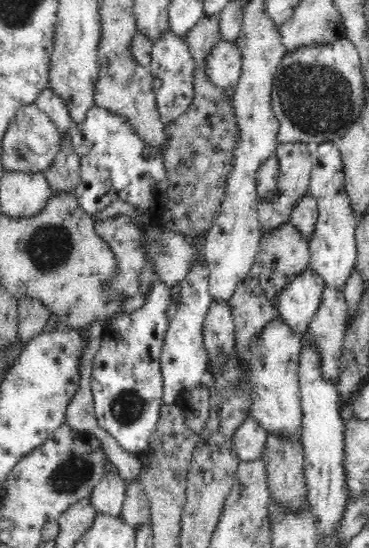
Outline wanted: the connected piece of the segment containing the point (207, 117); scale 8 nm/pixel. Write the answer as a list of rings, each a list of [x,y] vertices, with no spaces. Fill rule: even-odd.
[[[203,16],[183,37],[195,61],[195,98],[189,110],[166,125],[167,140],[162,148],[168,176],[167,202],[162,223],[169,231],[193,238],[205,235],[224,199],[226,182],[231,172],[234,150],[239,136],[232,98],[224,98],[224,89],[215,86],[204,73],[204,62],[213,45],[221,40],[220,17]]]

